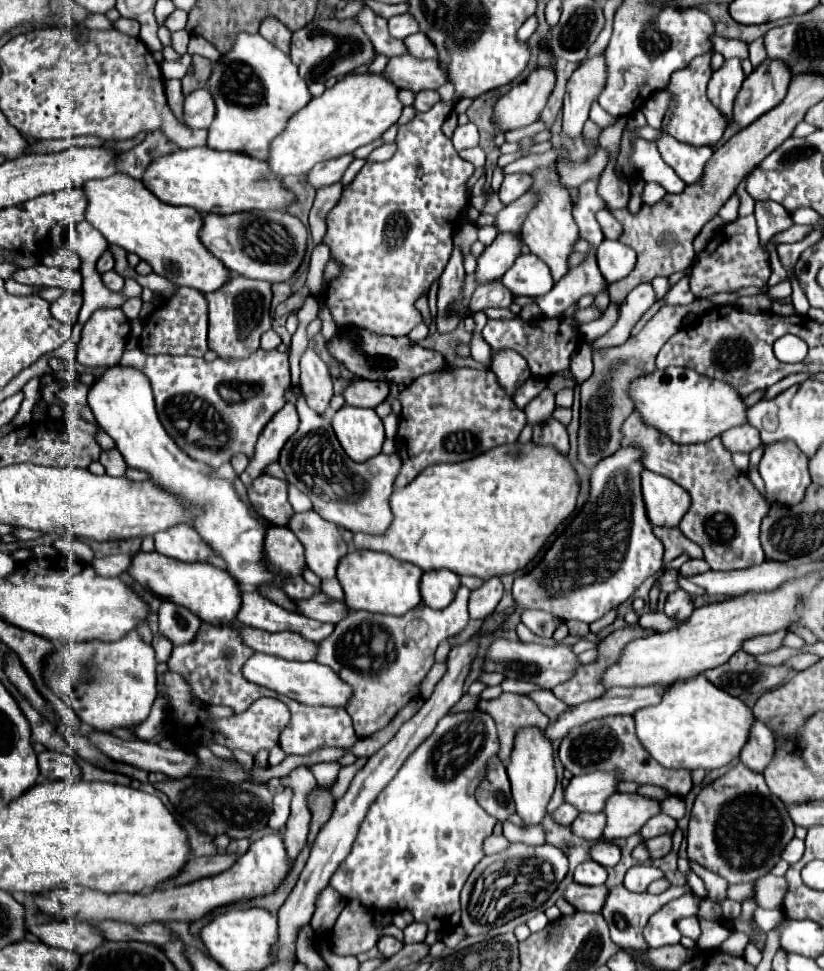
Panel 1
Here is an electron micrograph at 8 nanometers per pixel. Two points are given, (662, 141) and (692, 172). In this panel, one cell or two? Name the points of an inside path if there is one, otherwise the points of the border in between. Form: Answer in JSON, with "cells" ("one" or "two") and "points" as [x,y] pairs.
{"cells":"one","points":[[695,162]]}

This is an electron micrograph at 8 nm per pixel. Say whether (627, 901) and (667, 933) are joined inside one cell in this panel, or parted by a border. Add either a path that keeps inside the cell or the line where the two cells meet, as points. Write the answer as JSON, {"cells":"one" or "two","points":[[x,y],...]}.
{"cells":"two","points":[[648,949],[647,943],[643,938],[643,930],[649,918],[663,908],[665,904],[671,902],[671,900],[677,900],[681,896],[692,893]]}

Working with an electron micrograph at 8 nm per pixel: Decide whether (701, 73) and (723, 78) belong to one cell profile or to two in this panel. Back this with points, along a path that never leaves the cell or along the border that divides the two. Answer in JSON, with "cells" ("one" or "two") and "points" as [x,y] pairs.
{"cells":"two","points":[[714,71],[708,83],[709,100],[712,100],[713,104],[716,104],[717,108],[720,108],[721,112],[726,113],[728,119],[731,120]]}

